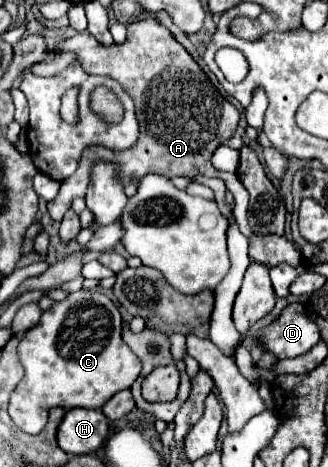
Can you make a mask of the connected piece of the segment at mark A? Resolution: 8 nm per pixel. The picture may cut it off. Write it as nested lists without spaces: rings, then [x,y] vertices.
[[[145,17],[141,21],[127,25],[127,39],[121,45],[99,45],[99,41],[91,37],[91,33],[83,31],[71,39],[61,41],[53,49],[53,53],[73,53],[77,61],[83,65],[83,69],[87,69],[87,73],[109,75],[117,79],[135,101],[137,119],[141,127],[141,137],[137,145],[127,151],[117,153],[105,147],[95,147],[95,149],[91,147],[83,153],[79,169],[61,183],[59,195],[47,205],[53,221],[63,219],[65,211],[71,207],[71,201],[75,197],[85,197],[91,165],[95,165],[95,161],[115,161],[119,169],[123,169],[123,185],[131,181],[137,183],[147,173],[157,173],[167,179],[185,177],[189,181],[193,181],[195,175],[199,173],[205,177],[223,179],[227,189],[233,193],[235,197],[233,211],[241,233],[245,233],[245,237],[249,239],[249,257],[265,265],[277,265],[277,263],[289,263],[291,267],[301,265],[301,253],[291,241],[277,235],[257,235],[251,229],[247,221],[247,203],[249,203],[247,189],[243,189],[241,181],[235,175],[215,171],[215,167],[211,165],[213,151],[233,137],[239,121],[239,111],[227,99],[221,97],[221,93],[203,73],[203,69],[173,37],[173,33],[159,23],[159,19]]]

